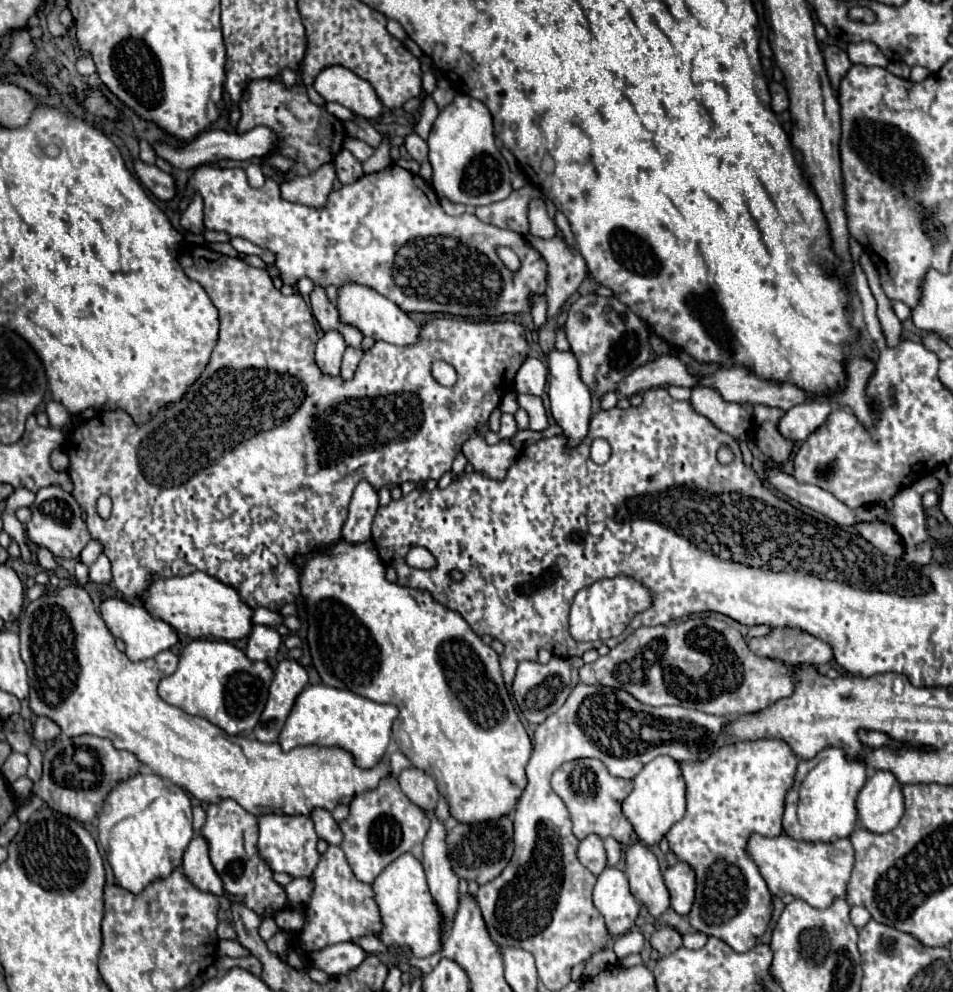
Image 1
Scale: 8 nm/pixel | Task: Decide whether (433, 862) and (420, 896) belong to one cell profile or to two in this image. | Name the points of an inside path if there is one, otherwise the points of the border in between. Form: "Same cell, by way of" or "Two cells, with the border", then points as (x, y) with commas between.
Two cells, with the border (421, 860), (430, 893), (444, 918), (444, 935)

